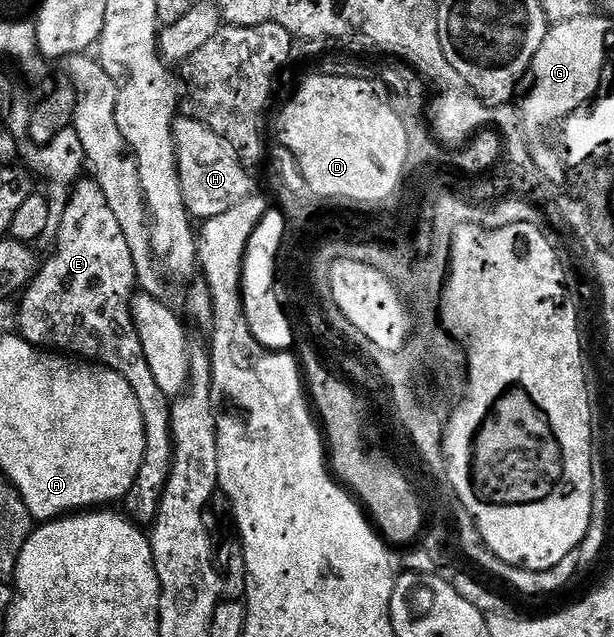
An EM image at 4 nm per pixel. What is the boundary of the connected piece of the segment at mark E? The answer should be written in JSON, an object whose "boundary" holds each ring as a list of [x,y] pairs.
{"boundary":[[[85,177],[72,188],[59,229],[58,247],[40,264],[37,276],[29,280],[29,286],[20,296],[17,327],[21,338],[31,346],[99,363],[102,367],[118,371],[127,385],[131,385],[143,413],[145,456],[143,465],[139,465],[139,477],[135,477],[135,485],[125,496],[123,507],[134,523],[152,525],[157,519],[161,498],[173,468],[173,413],[170,396],[165,395],[155,382],[155,376],[147,365],[147,357],[143,357],[143,341],[139,341],[139,333],[135,329],[133,297],[138,287],[135,261],[131,261],[127,237],[123,237],[123,229],[119,229],[119,221],[115,221],[115,213],[111,213],[111,205],[107,205],[107,197],[103,197],[103,189],[97,180]]]}

